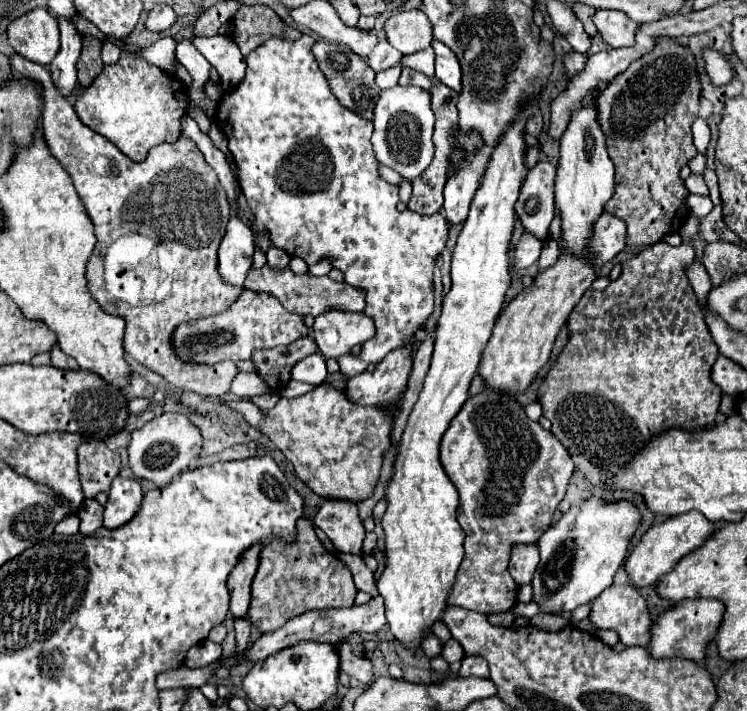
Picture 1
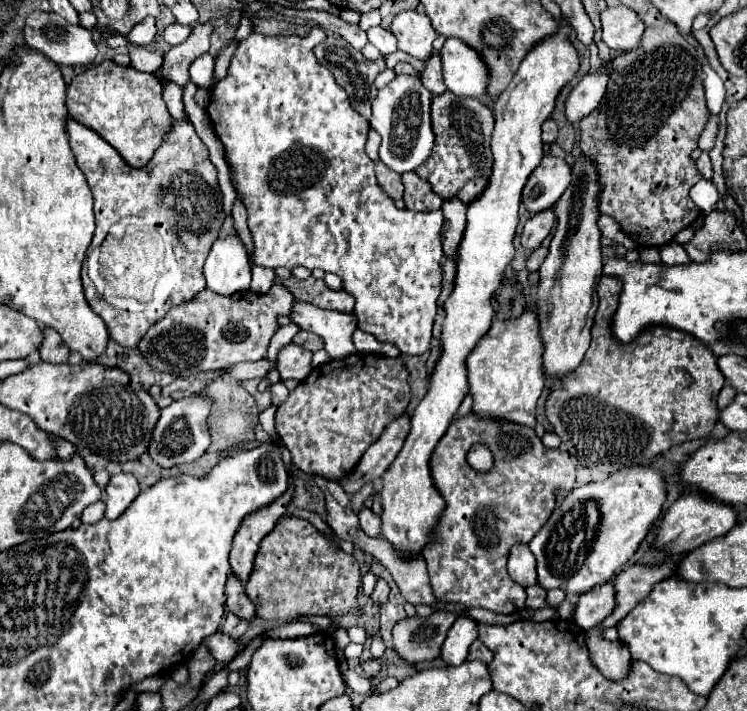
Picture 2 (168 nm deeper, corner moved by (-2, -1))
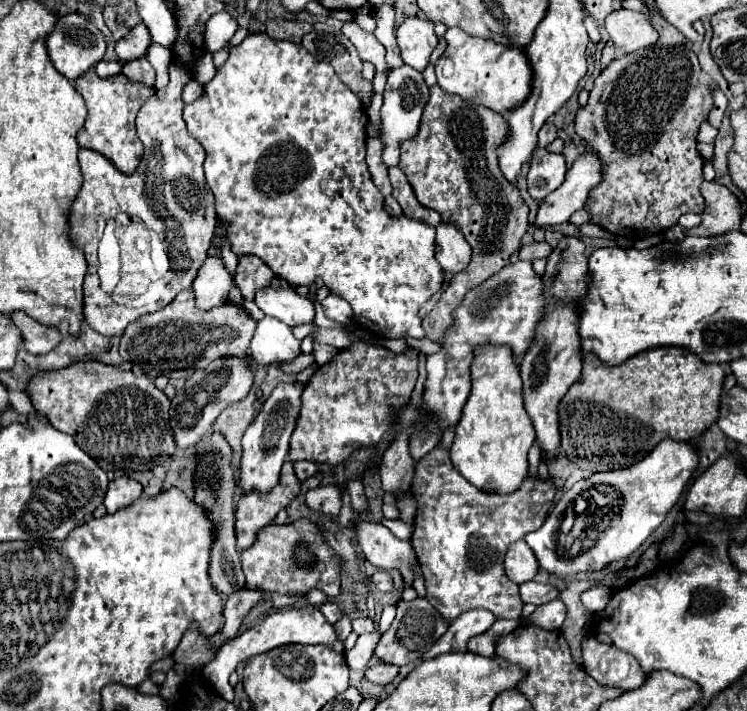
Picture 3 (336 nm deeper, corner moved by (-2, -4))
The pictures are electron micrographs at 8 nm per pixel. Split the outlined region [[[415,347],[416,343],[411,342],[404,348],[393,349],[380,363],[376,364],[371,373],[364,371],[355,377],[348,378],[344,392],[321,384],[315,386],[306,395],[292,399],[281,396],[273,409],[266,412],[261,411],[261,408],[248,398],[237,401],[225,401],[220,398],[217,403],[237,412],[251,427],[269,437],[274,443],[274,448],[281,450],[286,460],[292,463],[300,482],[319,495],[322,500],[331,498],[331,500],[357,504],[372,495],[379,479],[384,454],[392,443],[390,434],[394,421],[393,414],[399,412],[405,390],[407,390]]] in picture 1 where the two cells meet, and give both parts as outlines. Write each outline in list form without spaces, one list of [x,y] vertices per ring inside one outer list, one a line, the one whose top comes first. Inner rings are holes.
[[[416,343],[406,344],[404,348],[393,349],[387,356],[376,364],[371,373],[364,371],[355,377],[348,378],[346,391],[347,399],[354,405],[378,407],[388,414],[399,412],[407,383],[412,370],[412,359],[414,357]]]
[[[323,384],[315,386],[306,395],[292,399],[281,396],[273,409],[266,410],[266,412],[261,411],[261,408],[248,398],[237,401],[225,401],[220,398],[217,403],[237,412],[251,427],[269,437],[270,441],[274,443],[274,448],[281,450],[286,460],[292,463],[300,482],[319,495],[322,500],[331,498],[331,500],[357,504],[365,501],[374,492],[384,454],[392,443],[390,434],[394,421],[393,414],[388,414],[378,407],[354,405],[354,403],[350,403],[344,392],[339,392]]]

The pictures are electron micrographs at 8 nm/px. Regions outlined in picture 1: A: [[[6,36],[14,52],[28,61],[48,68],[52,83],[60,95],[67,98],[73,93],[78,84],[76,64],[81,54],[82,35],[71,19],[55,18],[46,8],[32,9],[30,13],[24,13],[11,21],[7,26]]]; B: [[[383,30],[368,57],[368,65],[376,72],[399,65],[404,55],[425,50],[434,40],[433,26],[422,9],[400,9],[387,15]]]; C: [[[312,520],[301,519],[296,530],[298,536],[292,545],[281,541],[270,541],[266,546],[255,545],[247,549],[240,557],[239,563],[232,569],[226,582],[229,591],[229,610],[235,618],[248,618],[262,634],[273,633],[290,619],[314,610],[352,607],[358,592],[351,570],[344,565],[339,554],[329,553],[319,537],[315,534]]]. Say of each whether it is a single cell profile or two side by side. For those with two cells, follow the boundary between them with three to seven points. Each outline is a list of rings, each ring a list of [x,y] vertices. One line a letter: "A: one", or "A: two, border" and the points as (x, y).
A: two, border (58, 18), (59, 47), (47, 67)
B: two, border (382, 36), (392, 46), (403, 55)
C: two, border (262, 546), (258, 555), (256, 573), (251, 582), (248, 617)

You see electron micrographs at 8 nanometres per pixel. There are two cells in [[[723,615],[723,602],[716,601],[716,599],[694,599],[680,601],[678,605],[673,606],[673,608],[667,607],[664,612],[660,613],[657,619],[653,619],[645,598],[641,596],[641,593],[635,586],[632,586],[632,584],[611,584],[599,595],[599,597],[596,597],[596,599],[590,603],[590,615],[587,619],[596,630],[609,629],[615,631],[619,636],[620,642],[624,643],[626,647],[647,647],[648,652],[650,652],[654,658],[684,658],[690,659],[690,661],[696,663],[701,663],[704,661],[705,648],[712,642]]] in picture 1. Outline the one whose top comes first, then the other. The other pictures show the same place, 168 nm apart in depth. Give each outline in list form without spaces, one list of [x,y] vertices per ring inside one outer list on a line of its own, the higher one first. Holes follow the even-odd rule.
[[[611,584],[599,597],[590,603],[590,615],[587,618],[596,630],[604,629],[615,631],[620,642],[626,647],[641,646],[648,647],[651,641],[651,627],[653,621],[645,598],[632,584]]]
[[[694,599],[678,602],[673,608],[667,607],[653,621],[651,641],[647,647],[654,658],[673,657],[690,659],[696,663],[704,661],[706,646],[712,642],[724,615],[723,602],[716,599]]]

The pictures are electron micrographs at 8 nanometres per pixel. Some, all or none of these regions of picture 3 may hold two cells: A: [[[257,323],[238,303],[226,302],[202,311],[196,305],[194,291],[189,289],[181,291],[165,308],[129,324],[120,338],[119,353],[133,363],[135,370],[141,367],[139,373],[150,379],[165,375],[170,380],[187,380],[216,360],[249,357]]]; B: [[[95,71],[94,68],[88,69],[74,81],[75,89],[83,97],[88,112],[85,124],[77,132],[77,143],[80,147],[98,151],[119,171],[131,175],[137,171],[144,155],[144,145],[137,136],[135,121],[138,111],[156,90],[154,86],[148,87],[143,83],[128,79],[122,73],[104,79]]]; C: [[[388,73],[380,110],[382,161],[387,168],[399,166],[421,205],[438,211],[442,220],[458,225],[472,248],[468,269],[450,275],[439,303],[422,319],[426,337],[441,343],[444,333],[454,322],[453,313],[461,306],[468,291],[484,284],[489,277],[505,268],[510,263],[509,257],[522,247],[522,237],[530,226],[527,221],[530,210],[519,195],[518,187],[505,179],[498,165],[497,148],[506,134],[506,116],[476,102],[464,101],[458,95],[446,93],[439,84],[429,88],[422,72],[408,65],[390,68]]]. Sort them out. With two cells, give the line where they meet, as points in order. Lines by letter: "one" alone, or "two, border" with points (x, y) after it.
A: one
B: one
C: two, border (430, 88), (416, 135), (412, 139), (407, 139), (400, 146), (398, 165)

